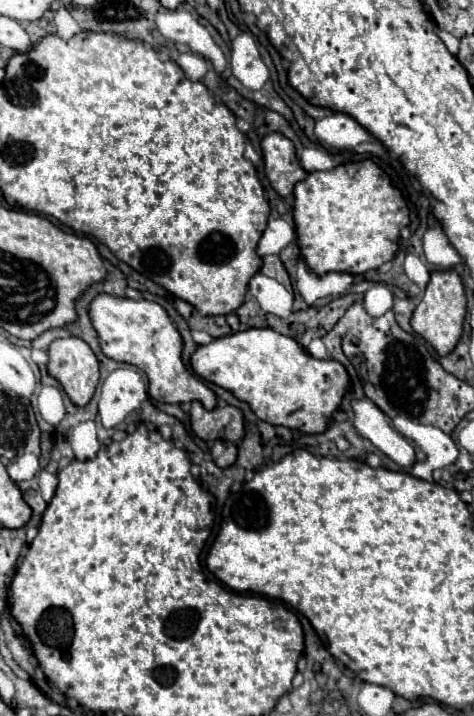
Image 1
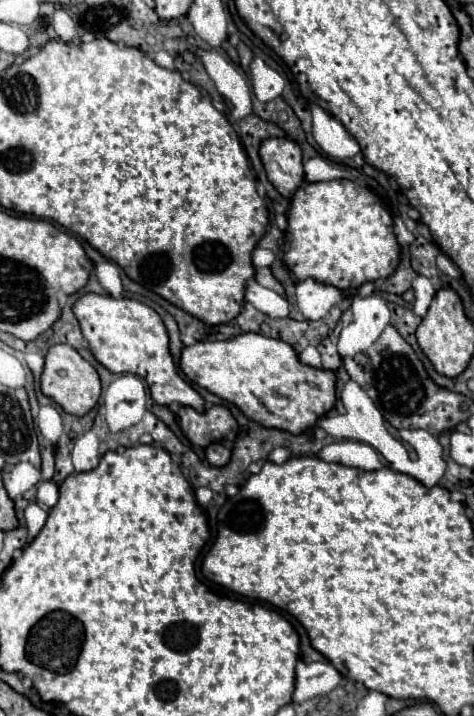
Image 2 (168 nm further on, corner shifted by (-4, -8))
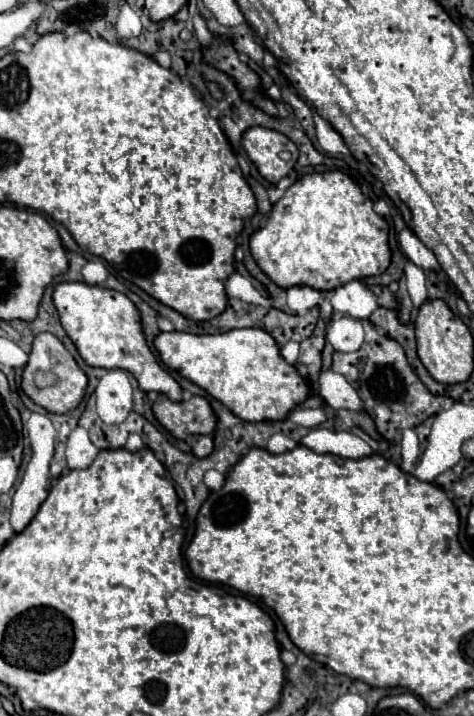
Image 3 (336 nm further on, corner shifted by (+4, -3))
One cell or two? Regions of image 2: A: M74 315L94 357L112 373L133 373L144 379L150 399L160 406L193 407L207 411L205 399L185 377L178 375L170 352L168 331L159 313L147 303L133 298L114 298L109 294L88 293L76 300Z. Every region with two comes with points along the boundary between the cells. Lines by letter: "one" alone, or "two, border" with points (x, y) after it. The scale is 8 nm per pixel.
A: one

